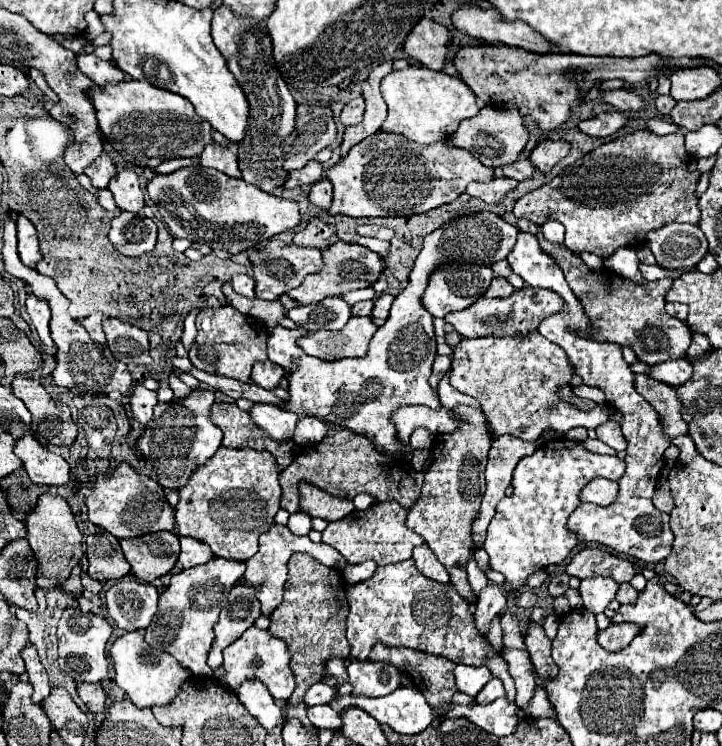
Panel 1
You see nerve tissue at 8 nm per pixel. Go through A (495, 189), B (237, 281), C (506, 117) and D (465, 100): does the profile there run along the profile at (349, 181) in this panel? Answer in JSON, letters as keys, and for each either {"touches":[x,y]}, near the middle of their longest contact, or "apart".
{"A":{"touches":[479,181]},"B":"apart","C":{"touches":[472,155]},"D":{"touches":[413,141]}}

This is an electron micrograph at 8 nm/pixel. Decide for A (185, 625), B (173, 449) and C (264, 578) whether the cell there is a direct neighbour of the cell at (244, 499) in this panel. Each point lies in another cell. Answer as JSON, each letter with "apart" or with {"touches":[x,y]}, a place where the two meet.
{"A":{"touches":[230,559]},"B":{"touches":[199,468]},"C":{"touches":[258,544]}}

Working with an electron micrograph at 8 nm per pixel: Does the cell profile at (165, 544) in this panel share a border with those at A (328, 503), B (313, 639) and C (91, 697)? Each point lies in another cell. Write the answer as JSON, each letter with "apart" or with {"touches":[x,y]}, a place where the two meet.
{"A":"apart","B":"apart","C":"apart"}

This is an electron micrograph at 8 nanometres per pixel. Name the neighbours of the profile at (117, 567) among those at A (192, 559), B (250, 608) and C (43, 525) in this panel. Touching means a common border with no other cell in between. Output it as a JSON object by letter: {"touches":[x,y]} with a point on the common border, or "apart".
{"A":"apart","B":"apart","C":{"touches":[83,544]}}

